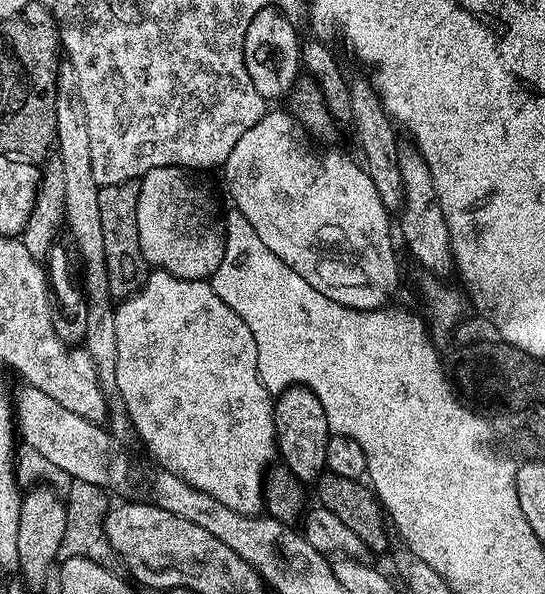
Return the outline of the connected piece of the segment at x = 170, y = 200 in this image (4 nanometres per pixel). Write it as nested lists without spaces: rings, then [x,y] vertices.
[[[155,167],[142,176],[138,193],[138,241],[142,245],[142,257],[149,268],[183,279],[208,281],[218,265],[222,265],[224,224],[221,216],[216,216],[216,203],[211,193],[188,175],[191,174],[182,167]]]

